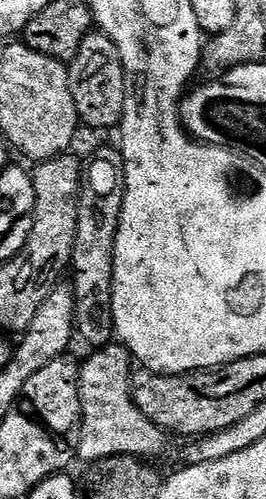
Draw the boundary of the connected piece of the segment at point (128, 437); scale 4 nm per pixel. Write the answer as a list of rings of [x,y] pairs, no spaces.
[[[119,342],[95,349],[88,361],[80,364],[80,427],[79,459],[87,462],[106,460],[110,456],[152,458],[164,448],[166,433],[138,408],[132,400],[132,353]]]

